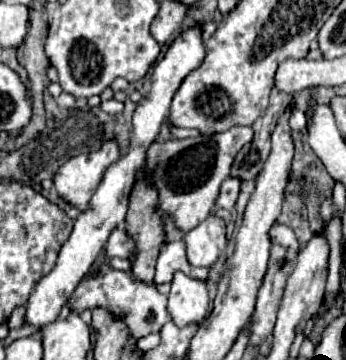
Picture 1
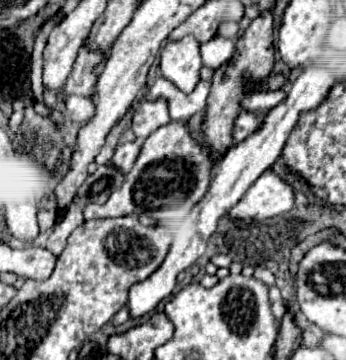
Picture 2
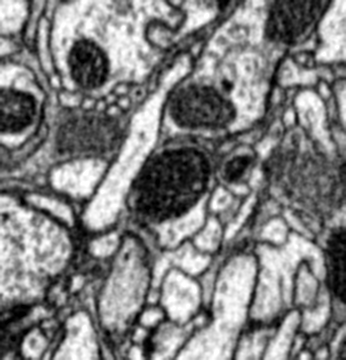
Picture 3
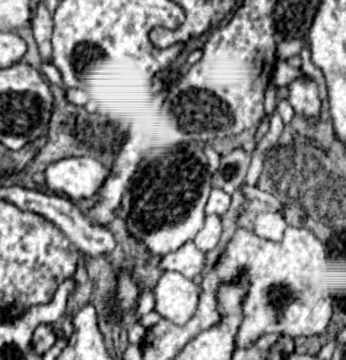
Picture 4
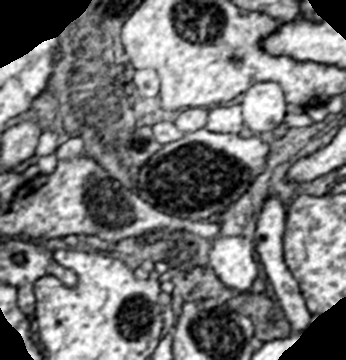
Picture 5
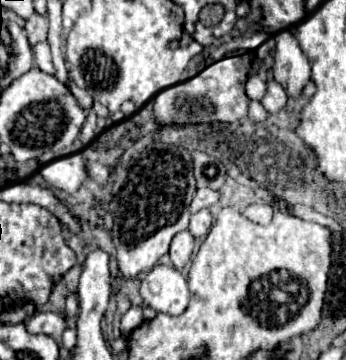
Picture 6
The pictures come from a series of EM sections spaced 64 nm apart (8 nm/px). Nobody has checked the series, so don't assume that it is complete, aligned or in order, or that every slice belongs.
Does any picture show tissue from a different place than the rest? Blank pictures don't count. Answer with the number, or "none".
none

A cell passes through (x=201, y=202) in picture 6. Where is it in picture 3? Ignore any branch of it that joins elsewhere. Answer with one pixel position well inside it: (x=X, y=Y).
(x=221, y=201)

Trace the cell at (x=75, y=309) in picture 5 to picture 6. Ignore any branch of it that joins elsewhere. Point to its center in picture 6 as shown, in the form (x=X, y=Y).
(x=119, y=49)

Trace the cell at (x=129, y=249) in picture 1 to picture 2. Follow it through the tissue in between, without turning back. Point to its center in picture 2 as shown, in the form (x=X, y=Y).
(x=244, y=124)

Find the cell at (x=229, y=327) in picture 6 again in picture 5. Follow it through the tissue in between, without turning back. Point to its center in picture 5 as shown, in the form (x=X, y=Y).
(x=216, y=56)

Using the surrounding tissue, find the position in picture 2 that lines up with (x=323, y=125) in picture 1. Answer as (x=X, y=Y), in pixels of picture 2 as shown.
(x=16, y=209)

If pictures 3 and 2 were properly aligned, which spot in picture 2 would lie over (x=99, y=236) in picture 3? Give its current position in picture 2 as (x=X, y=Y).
(x=255, y=137)

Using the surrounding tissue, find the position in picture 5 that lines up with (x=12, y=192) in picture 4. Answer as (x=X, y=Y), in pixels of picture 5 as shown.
(x=285, y=296)

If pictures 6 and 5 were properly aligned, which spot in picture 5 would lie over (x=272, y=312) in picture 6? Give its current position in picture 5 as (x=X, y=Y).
(x=213, y=13)

